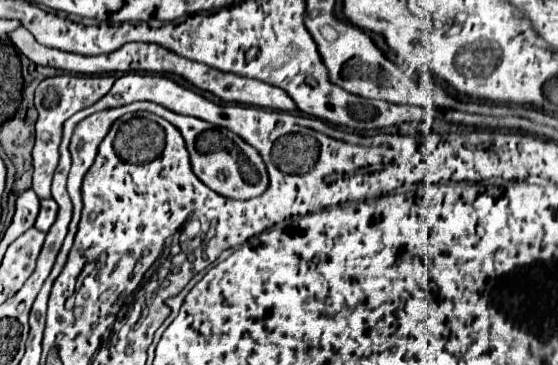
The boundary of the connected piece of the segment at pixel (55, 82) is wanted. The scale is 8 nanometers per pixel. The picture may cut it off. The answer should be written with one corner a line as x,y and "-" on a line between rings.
55,75
45,79
35,91
35,107
39,111
39,119
35,125
35,147
33,147
33,191
39,199
51,197
51,179
59,163
59,143
63,135
63,123
77,111
93,105
113,87
115,77
111,75

